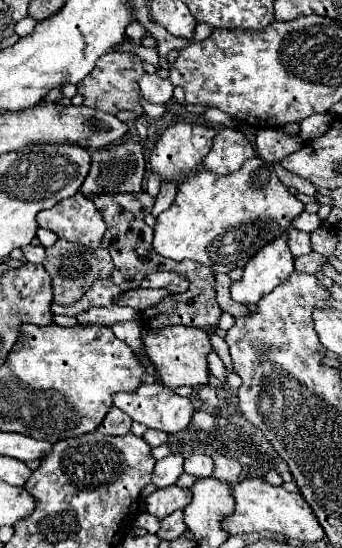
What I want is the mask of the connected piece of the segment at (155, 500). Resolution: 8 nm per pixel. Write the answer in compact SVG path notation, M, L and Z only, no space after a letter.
M176 485L156 489L148 499L146 499L146 511L158 519L164 519L176 509L184 509L192 499L192 493L188 489L180 489Z

